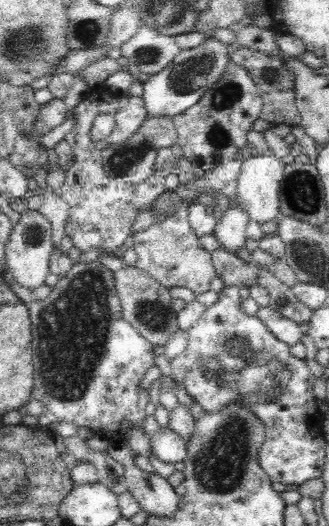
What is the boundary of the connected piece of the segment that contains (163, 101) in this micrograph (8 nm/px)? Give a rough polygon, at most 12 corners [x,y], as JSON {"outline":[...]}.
{"outline":[[211,37],[145,81],[149,117],[184,113],[221,79],[229,45]]}

